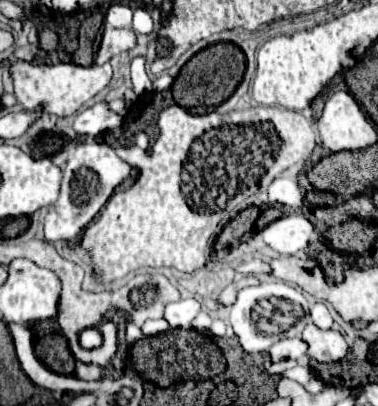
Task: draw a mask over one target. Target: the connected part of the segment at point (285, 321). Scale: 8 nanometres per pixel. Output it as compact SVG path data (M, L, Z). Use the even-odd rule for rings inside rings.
M283 281L261 283L257 287L245 287L239 291L229 319L241 347L247 353L265 353L279 339L301 337L301 331L309 323L309 303L297 289Z

